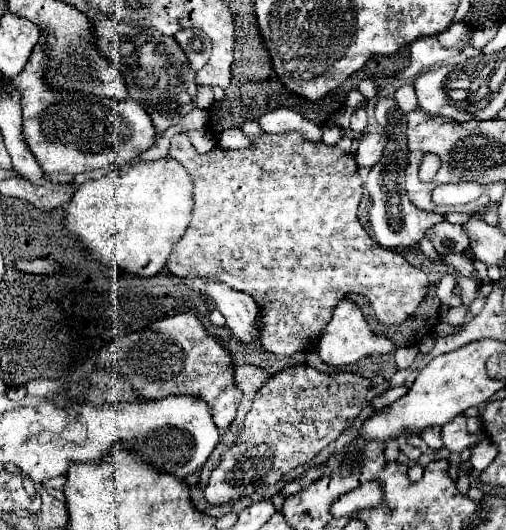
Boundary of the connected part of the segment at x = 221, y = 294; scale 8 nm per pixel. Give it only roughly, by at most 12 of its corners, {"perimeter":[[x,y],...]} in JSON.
{"perimeter":[[203,277],[215,307],[241,341],[251,341],[259,305],[251,295]]}

